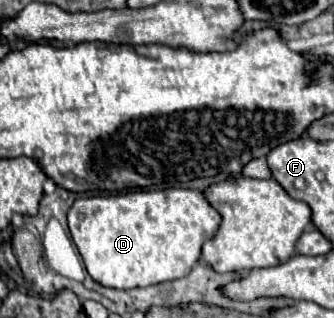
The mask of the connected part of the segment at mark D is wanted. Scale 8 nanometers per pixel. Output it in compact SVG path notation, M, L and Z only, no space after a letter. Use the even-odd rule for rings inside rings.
M170 187L77 198L67 222L89 276L101 286L127 290L183 278L197 264L203 242L217 232L221 216L199 190Z

